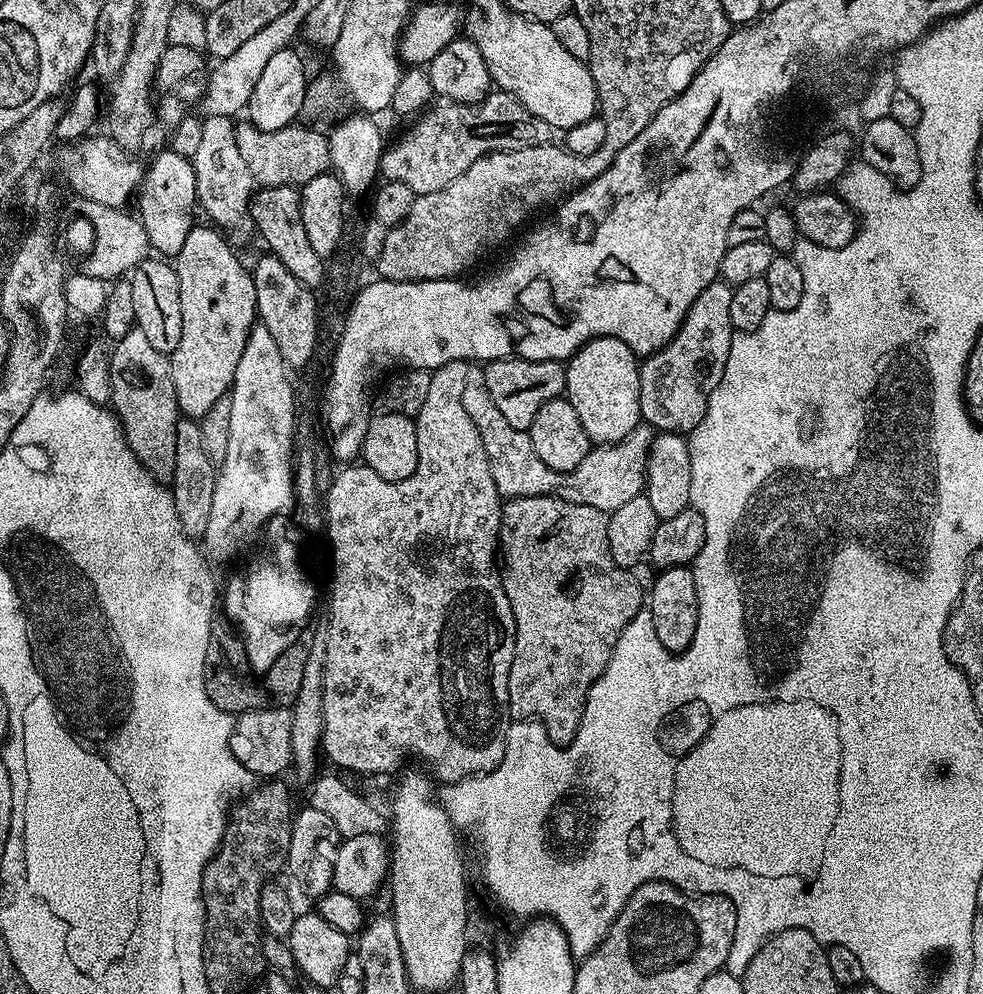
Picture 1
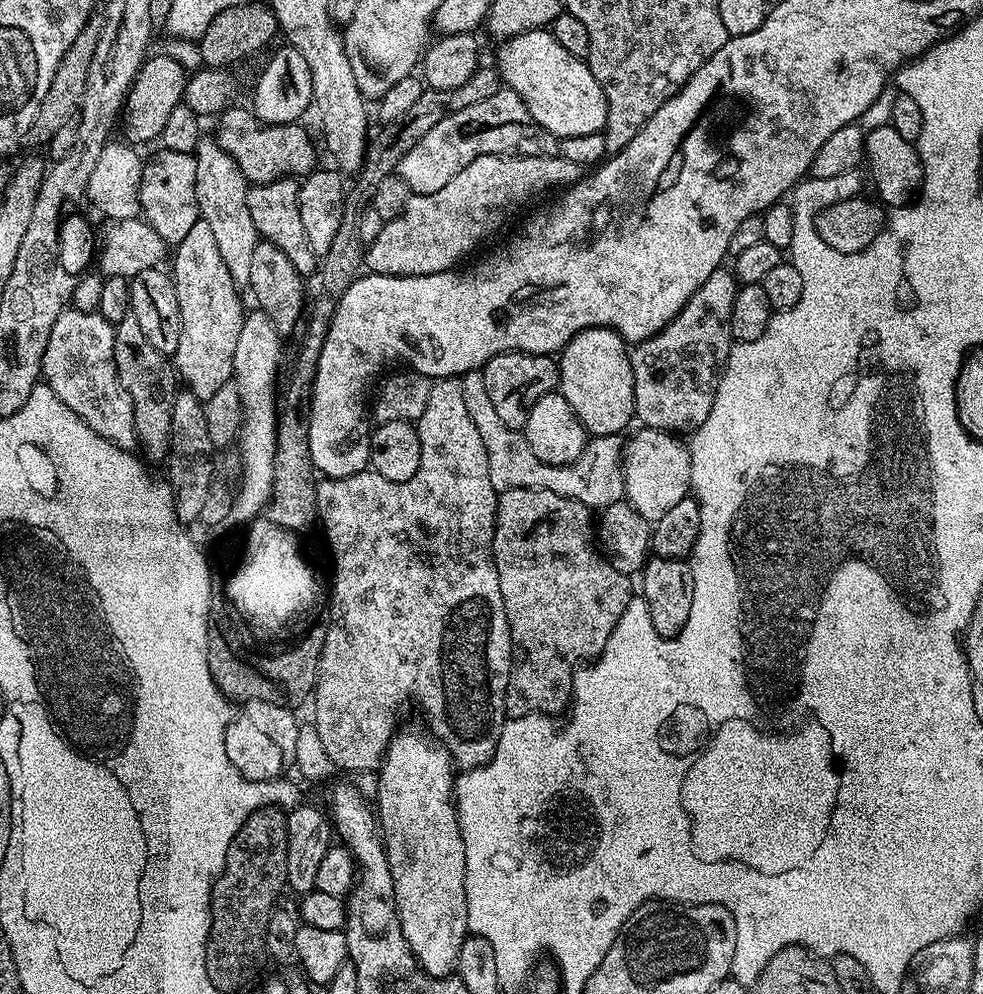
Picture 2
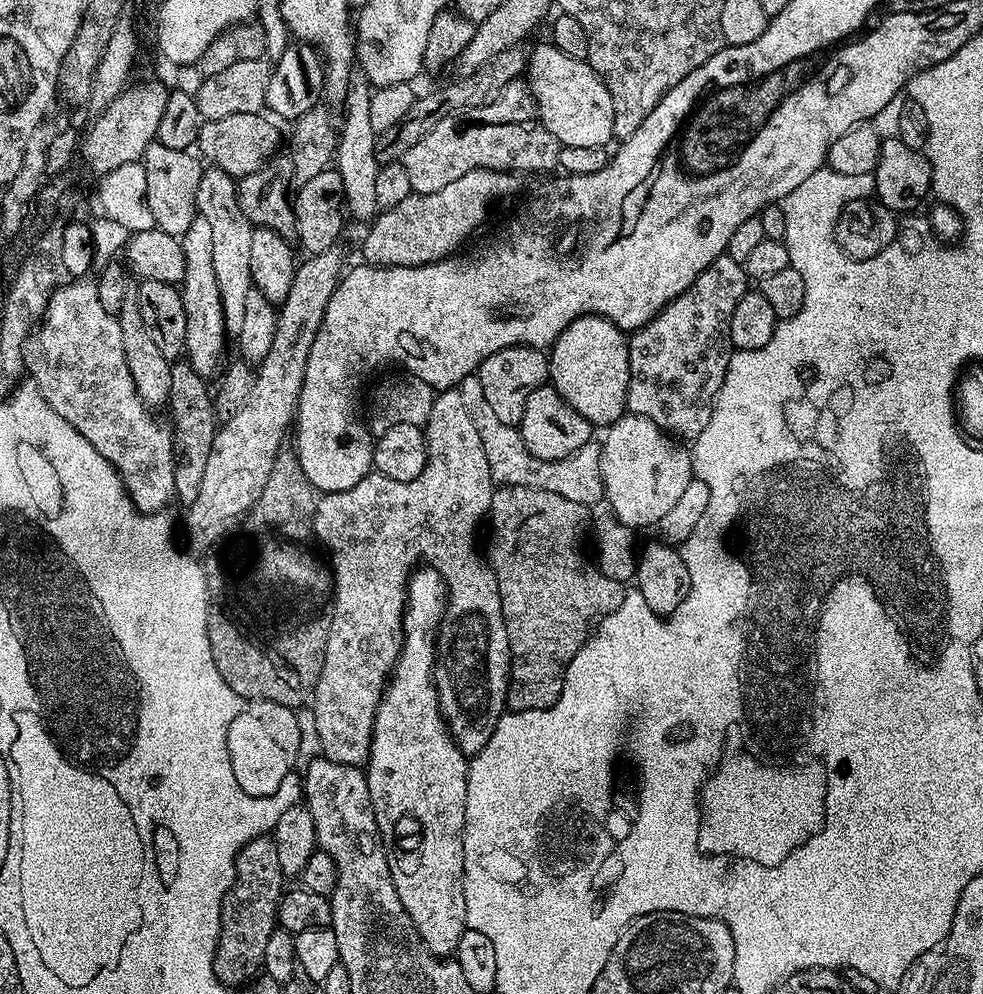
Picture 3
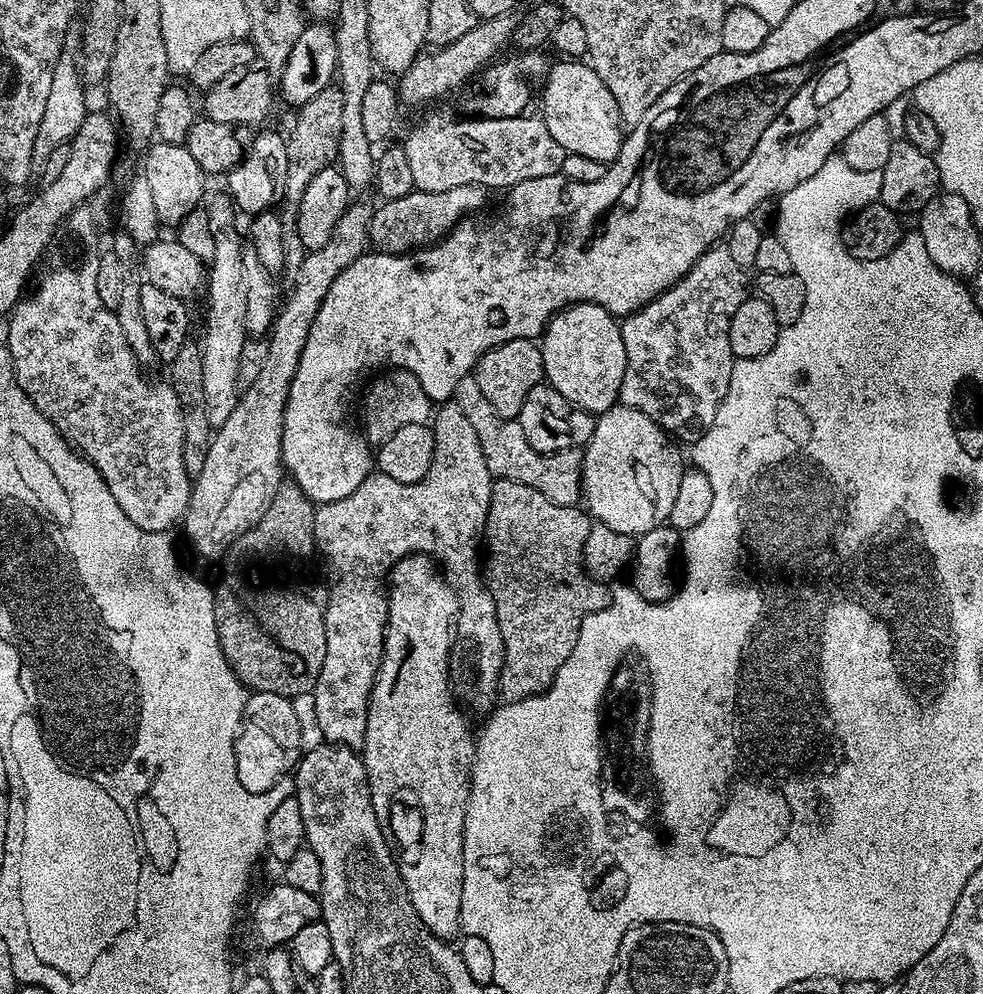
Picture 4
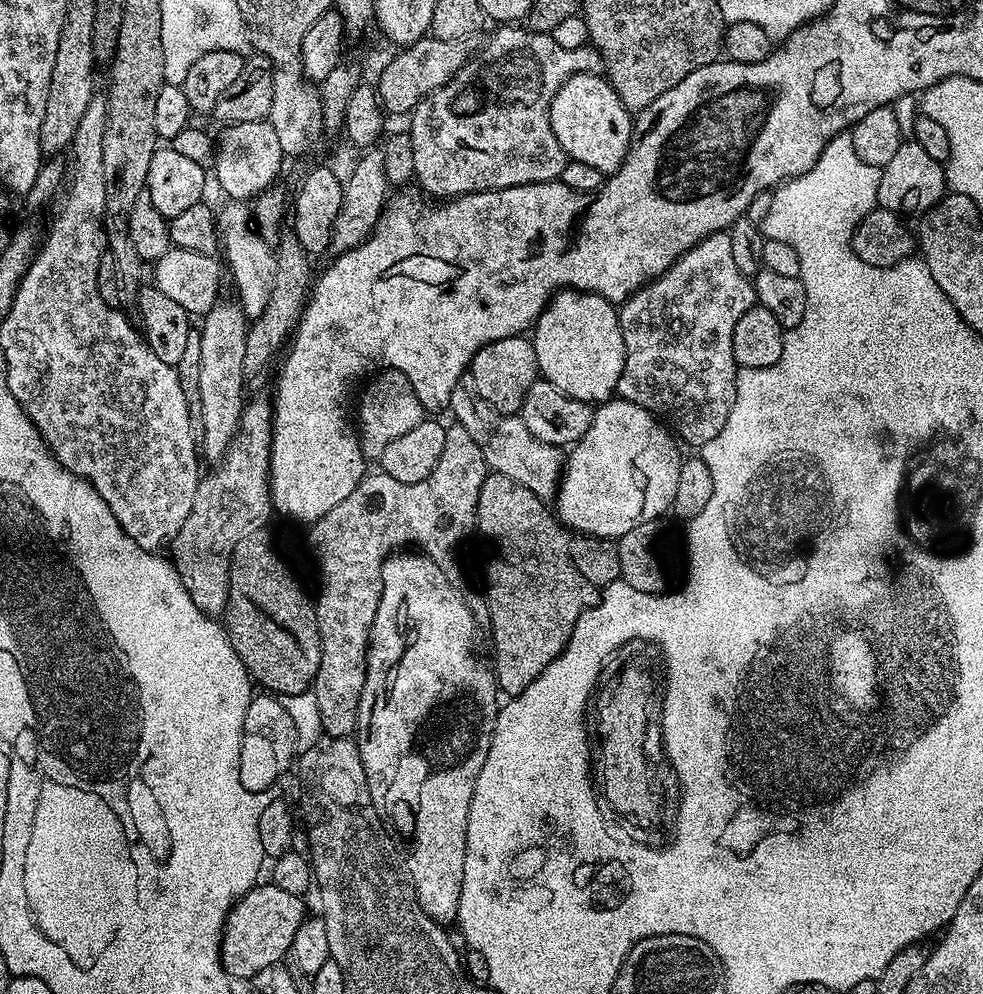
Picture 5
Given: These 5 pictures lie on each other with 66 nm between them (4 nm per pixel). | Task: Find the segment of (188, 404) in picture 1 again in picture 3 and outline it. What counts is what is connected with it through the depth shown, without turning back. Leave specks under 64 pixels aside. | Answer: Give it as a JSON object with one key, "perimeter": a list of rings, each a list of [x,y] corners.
{"perimeter":[[[197,214],[194,222],[190,222],[190,230],[186,230],[182,238],[184,279],[178,285],[182,306],[186,310],[186,342],[184,343],[186,362],[198,375],[205,378],[217,375],[221,367],[220,359],[224,356],[224,340],[226,341],[222,300],[218,294],[218,278],[214,278],[214,249],[210,241],[212,241],[210,225],[207,224],[206,218]]]}

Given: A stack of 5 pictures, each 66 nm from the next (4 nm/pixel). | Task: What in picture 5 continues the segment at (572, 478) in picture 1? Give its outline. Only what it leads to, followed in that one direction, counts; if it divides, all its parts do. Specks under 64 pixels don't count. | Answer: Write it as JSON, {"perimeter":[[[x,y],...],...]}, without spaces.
{"perimeter":[[[471,374],[458,378],[448,399],[448,408],[456,415],[453,416],[455,423],[462,425],[466,434],[474,438],[478,450],[482,450],[482,458],[491,471],[506,474],[506,478],[530,490],[542,501],[555,501],[566,463],[566,452],[561,445],[538,442],[538,438],[534,438],[530,430],[526,430],[519,415],[505,414],[490,407],[478,394]]]}

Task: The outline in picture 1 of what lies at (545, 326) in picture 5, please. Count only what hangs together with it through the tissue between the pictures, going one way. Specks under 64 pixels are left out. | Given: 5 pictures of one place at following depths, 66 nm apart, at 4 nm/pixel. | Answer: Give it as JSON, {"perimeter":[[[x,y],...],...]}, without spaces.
{"perimeter":[[[595,336],[566,361],[564,369],[566,398],[574,406],[578,419],[593,445],[616,444],[639,426],[640,365],[637,356],[613,336]]]}

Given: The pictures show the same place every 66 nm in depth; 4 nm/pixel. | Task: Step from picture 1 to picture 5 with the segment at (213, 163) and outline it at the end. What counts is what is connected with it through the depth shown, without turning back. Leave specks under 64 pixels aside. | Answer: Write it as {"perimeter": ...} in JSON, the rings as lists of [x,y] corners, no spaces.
{"perimeter":[[[221,298],[202,317],[199,325],[202,354],[198,357],[198,394],[200,395],[200,415],[198,436],[202,441],[202,456],[205,461],[218,462],[236,433],[240,415],[246,403],[244,383],[246,377],[242,362],[246,355],[246,334],[249,319],[240,309],[235,299]]]}

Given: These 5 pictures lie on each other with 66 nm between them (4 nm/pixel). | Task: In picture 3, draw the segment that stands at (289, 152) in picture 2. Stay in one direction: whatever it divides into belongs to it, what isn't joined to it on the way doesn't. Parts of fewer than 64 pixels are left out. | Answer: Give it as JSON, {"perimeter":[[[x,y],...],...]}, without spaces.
{"perimeter":[[[257,112],[230,114],[229,117],[203,121],[196,143],[197,151],[199,149],[201,152],[199,155],[213,167],[230,174],[235,180],[254,173],[267,159],[271,159],[277,153],[280,144],[279,130],[269,117],[266,119],[263,116],[265,115]]]}

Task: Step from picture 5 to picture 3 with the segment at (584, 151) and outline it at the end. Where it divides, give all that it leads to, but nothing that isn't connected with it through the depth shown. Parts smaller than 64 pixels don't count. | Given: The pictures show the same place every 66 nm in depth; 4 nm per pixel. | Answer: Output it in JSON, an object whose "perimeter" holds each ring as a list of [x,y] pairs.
{"perimeter":[[[544,42],[531,49],[526,65],[526,83],[536,99],[540,121],[562,146],[602,148],[613,143],[614,98],[587,60],[570,58],[570,54],[562,54],[562,50]]]}

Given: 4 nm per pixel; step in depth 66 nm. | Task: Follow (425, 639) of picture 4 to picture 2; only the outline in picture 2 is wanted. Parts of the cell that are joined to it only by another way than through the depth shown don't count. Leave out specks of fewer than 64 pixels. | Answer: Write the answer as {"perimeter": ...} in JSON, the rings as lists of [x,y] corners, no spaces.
{"perimeter":[[[400,730],[392,737],[384,759],[380,761],[380,781],[376,784],[374,808],[388,853],[402,934],[406,934],[406,942],[422,971],[431,976],[451,976],[456,970],[458,950],[462,950],[462,942],[470,934],[464,889],[466,854],[463,852],[462,830],[456,817],[452,755],[439,740],[424,732]]]}

